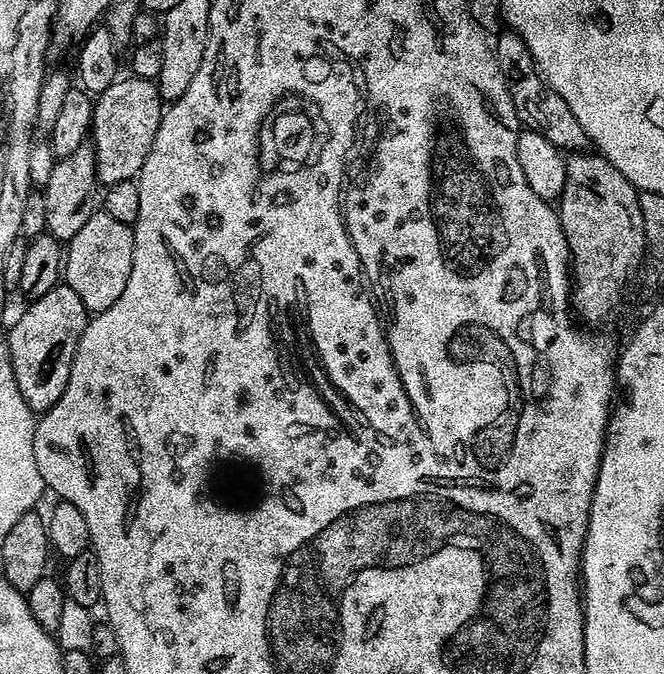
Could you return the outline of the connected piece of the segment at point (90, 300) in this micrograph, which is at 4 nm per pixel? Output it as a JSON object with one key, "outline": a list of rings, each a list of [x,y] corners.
{"outline":[[[97,210],[92,213],[90,222],[86,222],[86,226],[82,226],[82,230],[78,230],[78,234],[74,234],[74,238],[67,241],[66,255],[64,257],[64,267],[62,269],[63,283],[70,286],[70,290],[74,290],[74,294],[78,294],[78,298],[82,298],[82,306],[86,306],[89,314],[95,314],[102,310],[110,310],[110,306],[114,306],[114,302],[118,302],[118,297],[122,295],[122,290],[126,290],[126,282],[130,278],[130,270],[134,262],[134,238],[132,237],[132,228],[127,224],[118,222],[118,218],[110,218],[110,214],[103,210]]]}

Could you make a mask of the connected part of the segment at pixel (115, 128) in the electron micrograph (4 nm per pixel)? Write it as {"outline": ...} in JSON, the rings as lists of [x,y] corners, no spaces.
{"outline":[[[133,76],[123,78],[97,95],[93,103],[90,138],[96,149],[97,181],[104,186],[135,179],[139,175],[153,148],[164,113],[164,101],[155,81]]]}

